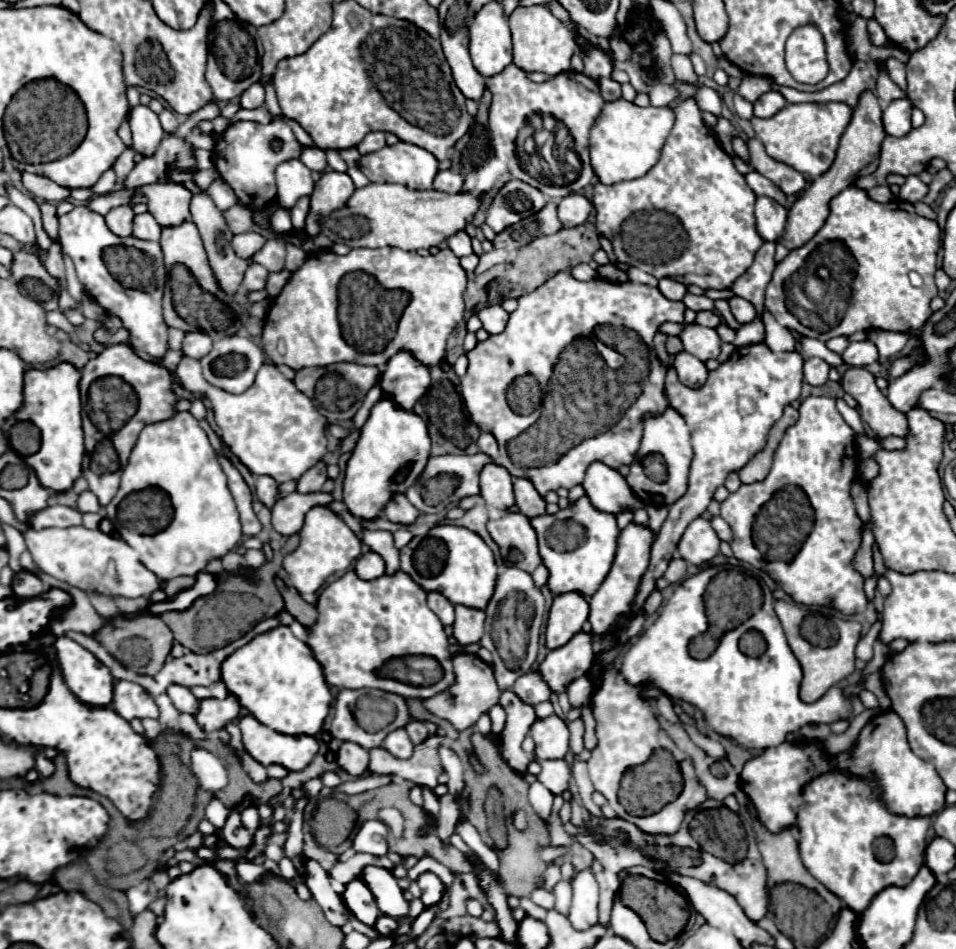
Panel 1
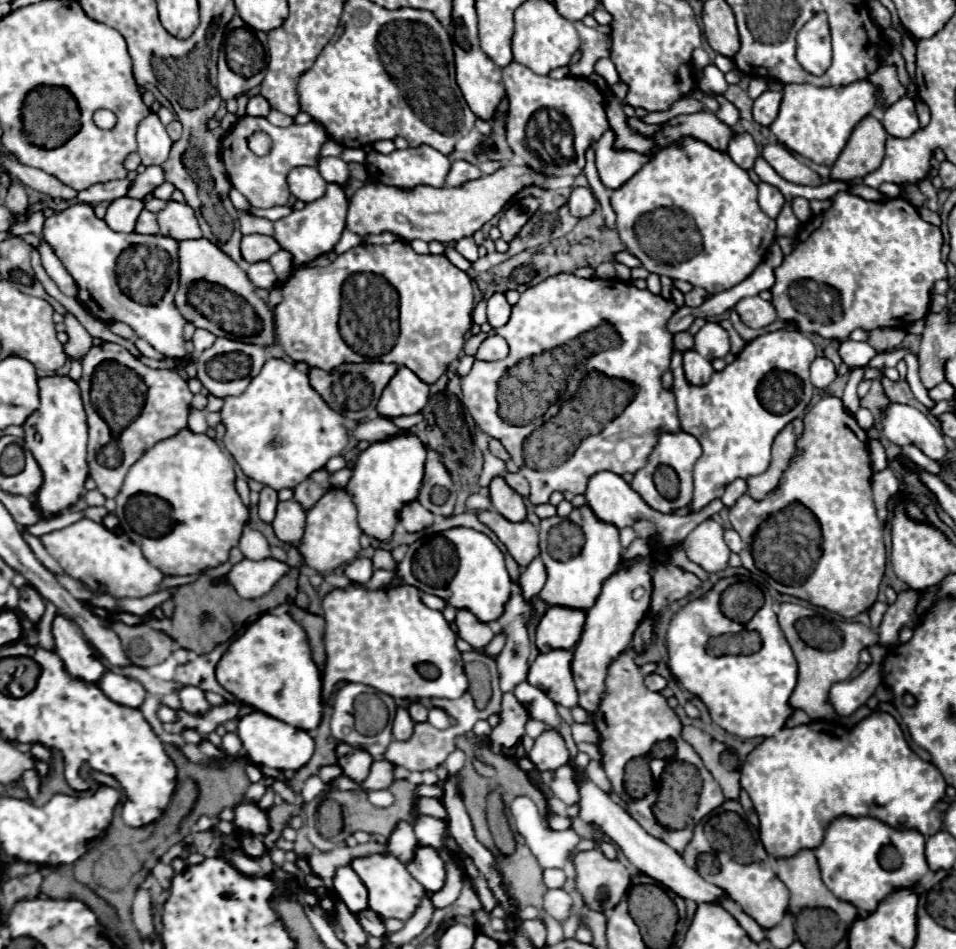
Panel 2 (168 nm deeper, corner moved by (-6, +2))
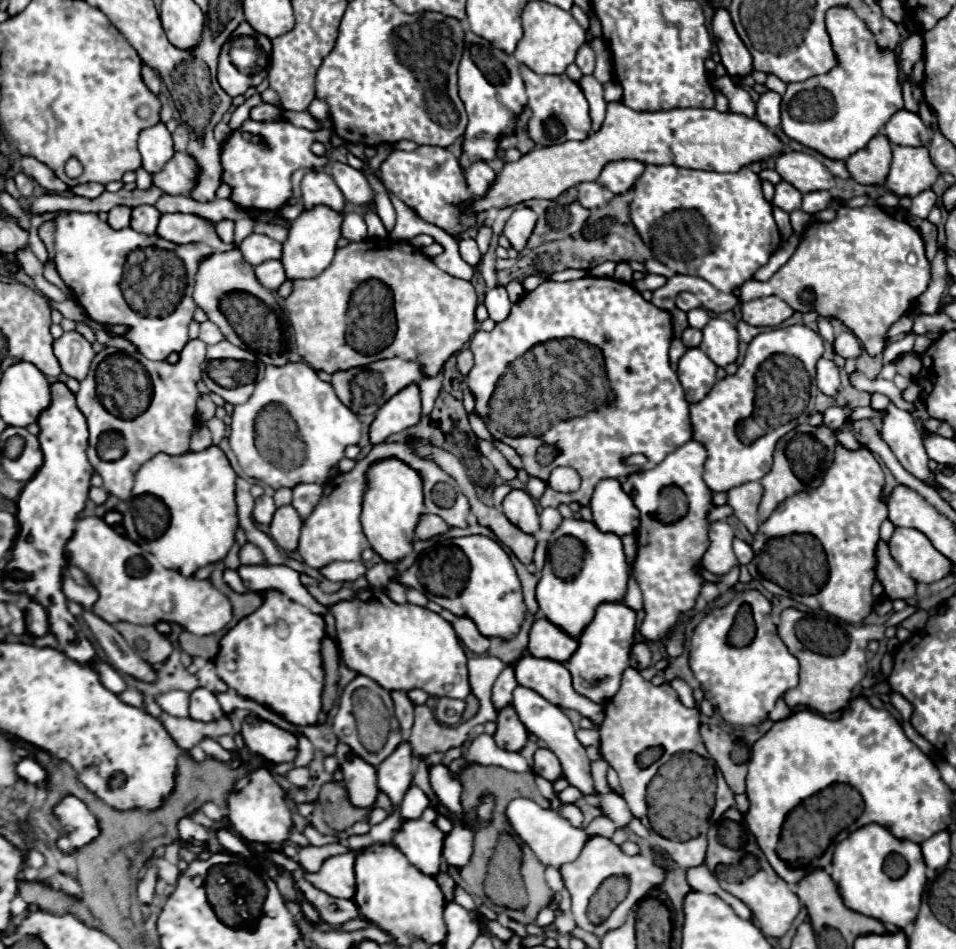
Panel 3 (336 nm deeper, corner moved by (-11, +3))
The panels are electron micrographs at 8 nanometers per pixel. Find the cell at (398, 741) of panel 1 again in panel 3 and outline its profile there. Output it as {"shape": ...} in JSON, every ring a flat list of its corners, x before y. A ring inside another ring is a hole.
{"shape":[[394,690,390,694,392,694,394,706,396,706,396,718,400,722,400,728,410,730,412,724,414,724,414,704,412,704,412,700,406,696,406,692,400,692,400,690]]}

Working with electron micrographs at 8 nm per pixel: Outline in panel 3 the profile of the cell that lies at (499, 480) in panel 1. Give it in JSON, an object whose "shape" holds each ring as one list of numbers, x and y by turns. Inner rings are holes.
{"shape":[[512,490,502,502,502,512,508,516,512,524,516,524,526,534,534,536,540,530,536,504,532,496,524,490]]}

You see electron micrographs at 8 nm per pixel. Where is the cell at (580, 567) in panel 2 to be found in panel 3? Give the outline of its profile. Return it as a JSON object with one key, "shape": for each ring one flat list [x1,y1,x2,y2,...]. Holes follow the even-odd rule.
{"shape":[[574,518,564,520,560,524,560,528,552,534,550,540,556,540,560,536,574,536,584,544,584,548,586,548,584,566,574,580,566,582,566,580,556,578,550,562,547,562,540,573,536,586,536,600,538,600,542,614,552,624,556,624,560,630,564,630,568,636,572,636,576,640,576,638,580,638,580,632,584,632,584,628,590,624,590,620,600,604,624,600,626,586,628,586,628,562,622,552,622,540,616,534,600,532,592,522,574,520]]}

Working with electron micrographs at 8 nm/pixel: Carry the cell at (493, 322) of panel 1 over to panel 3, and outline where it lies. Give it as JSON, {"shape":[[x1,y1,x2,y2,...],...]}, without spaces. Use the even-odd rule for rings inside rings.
{"shape":[[496,286,496,288,486,290,484,304,488,308,488,316,494,322,504,320,508,316,508,312,510,312,510,306,512,306,512,302,508,300,508,294,506,294,506,288,504,286]]}

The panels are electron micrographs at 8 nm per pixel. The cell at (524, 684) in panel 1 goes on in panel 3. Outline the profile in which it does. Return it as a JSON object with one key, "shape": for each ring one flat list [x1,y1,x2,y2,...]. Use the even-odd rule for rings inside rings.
{"shape":[[518,686,514,690,512,706,514,706,520,722,528,728,528,732,538,736,540,740,544,740,548,744,548,748,558,756,558,760,562,764,562,774,568,778,568,782,572,786,576,786,580,792,584,792,584,794,596,794,594,784,592,784,592,776,590,776,590,760,586,758,584,746,576,740,574,726,570,722,570,718,562,712,562,708,550,704,538,692,534,692,530,688,524,688,524,686]]}

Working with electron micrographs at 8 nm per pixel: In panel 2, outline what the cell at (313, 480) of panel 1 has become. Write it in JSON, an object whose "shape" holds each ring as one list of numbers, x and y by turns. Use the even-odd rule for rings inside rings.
{"shape":[[319,469,311,473,303,483,295,487,295,501,299,501,305,509,311,509,327,491,331,489,329,485,329,473,325,469]]}

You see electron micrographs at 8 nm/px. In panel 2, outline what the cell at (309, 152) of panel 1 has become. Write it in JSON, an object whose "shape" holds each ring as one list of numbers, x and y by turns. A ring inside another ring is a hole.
{"shape":[[321,157,319,159,319,165,317,165,321,177,325,181,335,181,339,185,345,185,347,183,347,177,349,177,349,169,347,169,347,163,339,157]]}

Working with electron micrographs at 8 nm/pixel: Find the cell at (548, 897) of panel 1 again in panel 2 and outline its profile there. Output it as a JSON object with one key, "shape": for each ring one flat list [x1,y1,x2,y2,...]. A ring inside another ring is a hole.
{"shape":[[549,889,543,897,543,909,557,921,565,921,573,909,573,901,563,889]]}

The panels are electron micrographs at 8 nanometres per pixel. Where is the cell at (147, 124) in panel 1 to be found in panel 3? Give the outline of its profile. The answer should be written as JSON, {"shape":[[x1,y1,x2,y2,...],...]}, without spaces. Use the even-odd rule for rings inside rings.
{"shape":[[158,122,156,126,146,128,140,134,138,150,140,150,140,156,142,156,142,168,148,174,160,172,164,168,164,164,174,156,172,136,166,130,166,126,162,122]]}

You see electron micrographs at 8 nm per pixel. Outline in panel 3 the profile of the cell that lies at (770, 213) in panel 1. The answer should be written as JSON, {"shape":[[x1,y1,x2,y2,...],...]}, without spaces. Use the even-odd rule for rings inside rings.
{"shape":[[780,182,776,186,776,194,774,194,774,204,778,208,782,208,784,212,792,212,798,210,802,206,802,192,796,190,792,184,788,182]]}

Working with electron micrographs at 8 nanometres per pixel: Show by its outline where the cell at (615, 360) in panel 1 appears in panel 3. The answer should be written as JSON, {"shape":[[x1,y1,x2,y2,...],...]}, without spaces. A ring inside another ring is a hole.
{"shape":[[594,276,568,282,542,282,536,290,514,302,508,318,498,322,494,330,478,330,472,336,470,344,474,352,474,368,466,378,466,386,472,390,476,398,476,412,486,420,492,436,512,446,520,454,528,476,548,482,548,476,556,466,572,466,582,478,582,488,574,494,562,494,548,486,544,496,538,500,542,508,558,508,560,504,570,502,588,506,594,486,600,480,624,478,634,470,640,470,638,466,624,466,624,456,644,454,648,462,642,468,654,468,672,450,692,438,688,402,684,400,684,390,676,372,670,368,669,349,673,337,670,312,664,312,652,302,646,302,634,286,622,280],[572,337,602,350,606,374,616,396,614,406,560,422,538,438,508,438,500,434,488,422,488,400,496,388,498,378,506,372,506,366,540,342],[540,444,550,444,558,450,554,462,544,468,540,468,540,464,534,460,536,448]]}

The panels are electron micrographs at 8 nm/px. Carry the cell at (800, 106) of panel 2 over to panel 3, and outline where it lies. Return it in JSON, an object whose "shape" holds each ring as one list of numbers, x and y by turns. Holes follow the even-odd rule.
{"shape":[[834,6,826,12,826,30,832,42,832,50,836,54,836,66,820,76,812,76,804,82,788,84,782,96,782,130,792,140,818,150,820,154,832,160,846,160,854,152,862,150,890,120,892,114,904,108,902,86,900,86,900,66,894,50,880,48,874,40,874,34,868,30,864,20,856,16,856,12,848,6]]}

